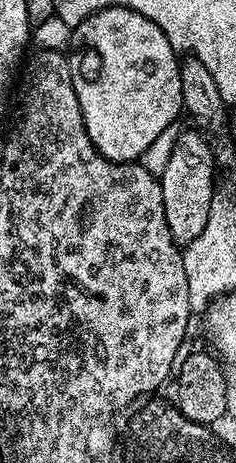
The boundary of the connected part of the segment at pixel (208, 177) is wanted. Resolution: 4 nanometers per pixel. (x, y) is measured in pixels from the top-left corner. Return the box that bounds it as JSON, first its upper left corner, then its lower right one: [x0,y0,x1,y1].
[159,130,216,247]

